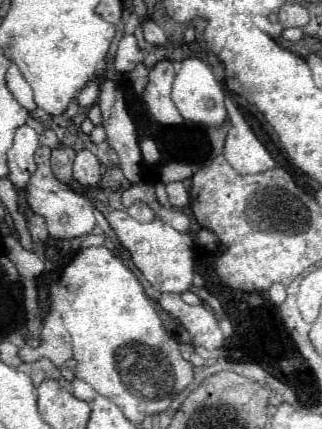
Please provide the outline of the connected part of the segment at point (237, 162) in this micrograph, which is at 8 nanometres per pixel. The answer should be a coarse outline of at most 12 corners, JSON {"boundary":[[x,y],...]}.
{"boundary":[[232,97],[224,157],[242,175],[274,167]]}

